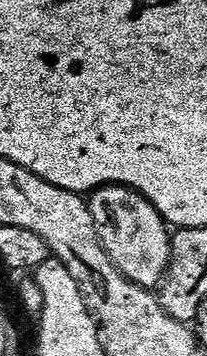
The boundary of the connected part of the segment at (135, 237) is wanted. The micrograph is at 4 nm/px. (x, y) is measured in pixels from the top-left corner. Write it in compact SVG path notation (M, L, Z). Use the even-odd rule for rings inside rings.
M101 186L89 195L91 215L99 233L101 244L113 260L117 272L133 284L154 291L167 274L171 259L171 236L169 223L144 194L129 186Z

